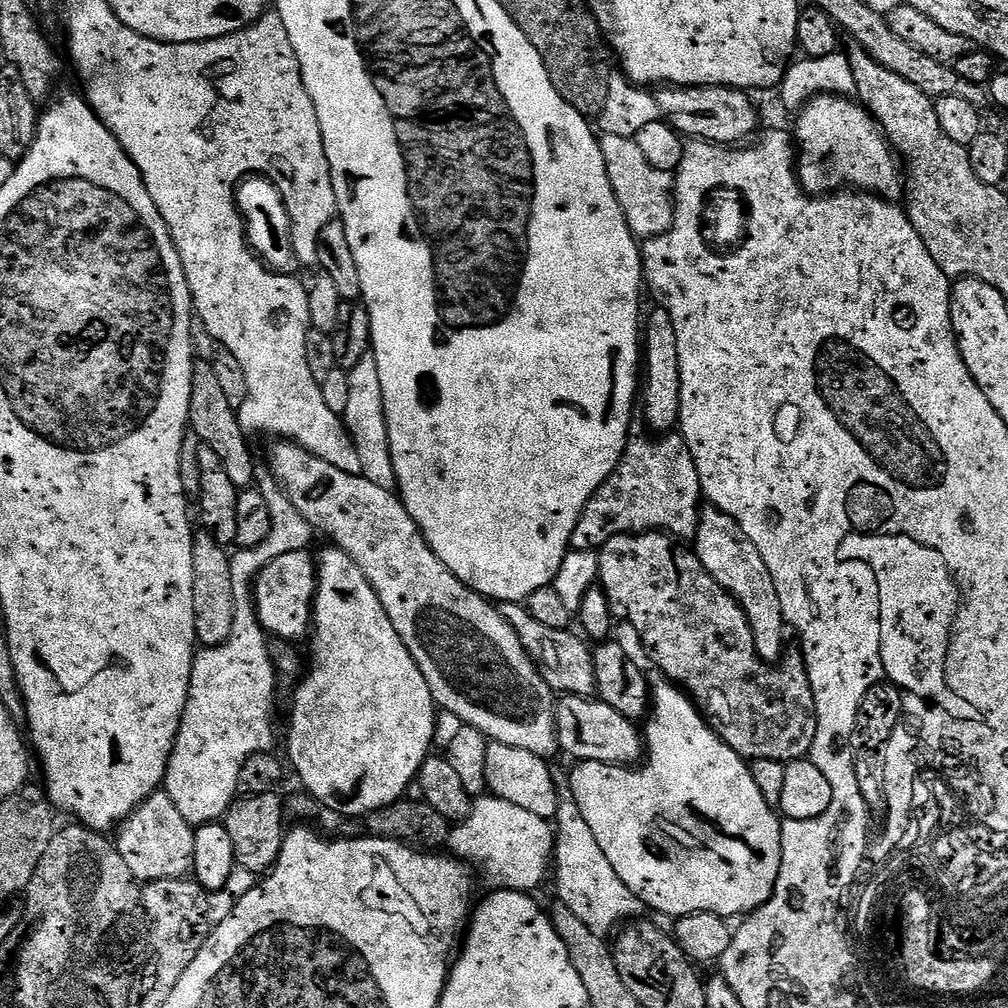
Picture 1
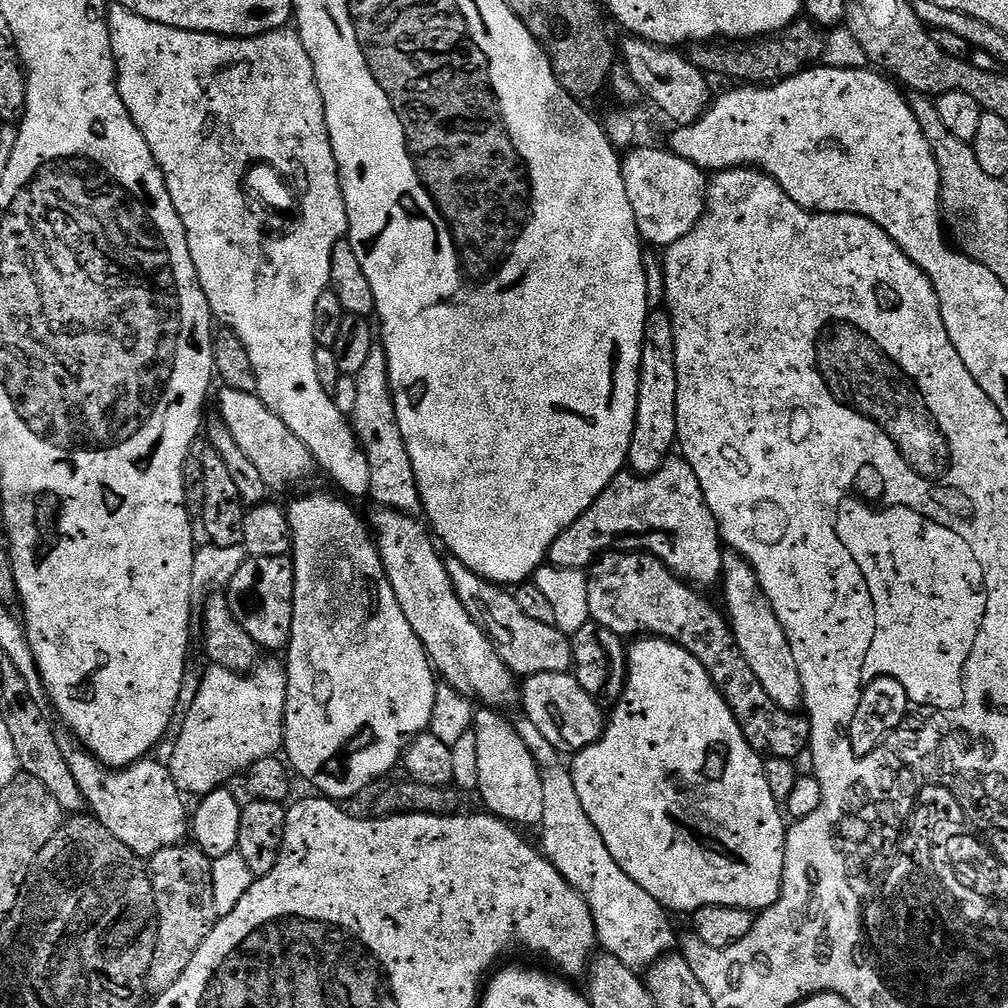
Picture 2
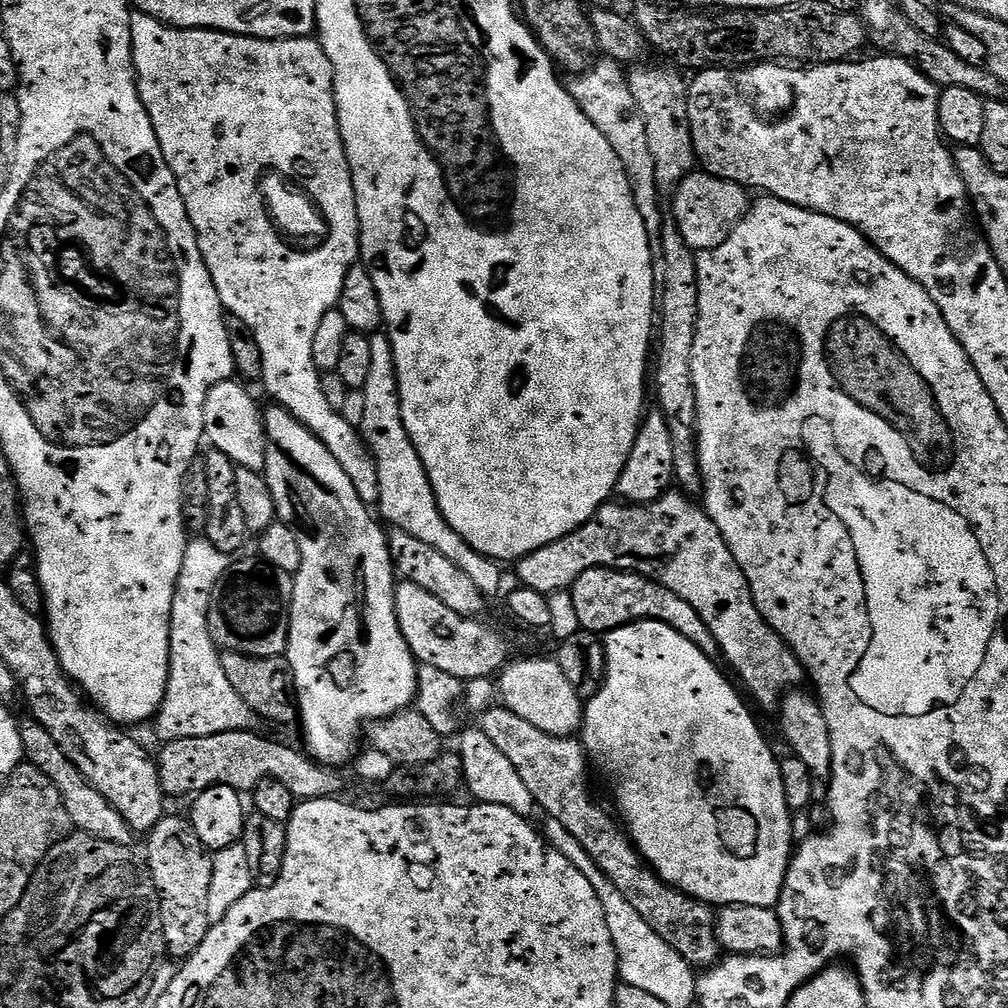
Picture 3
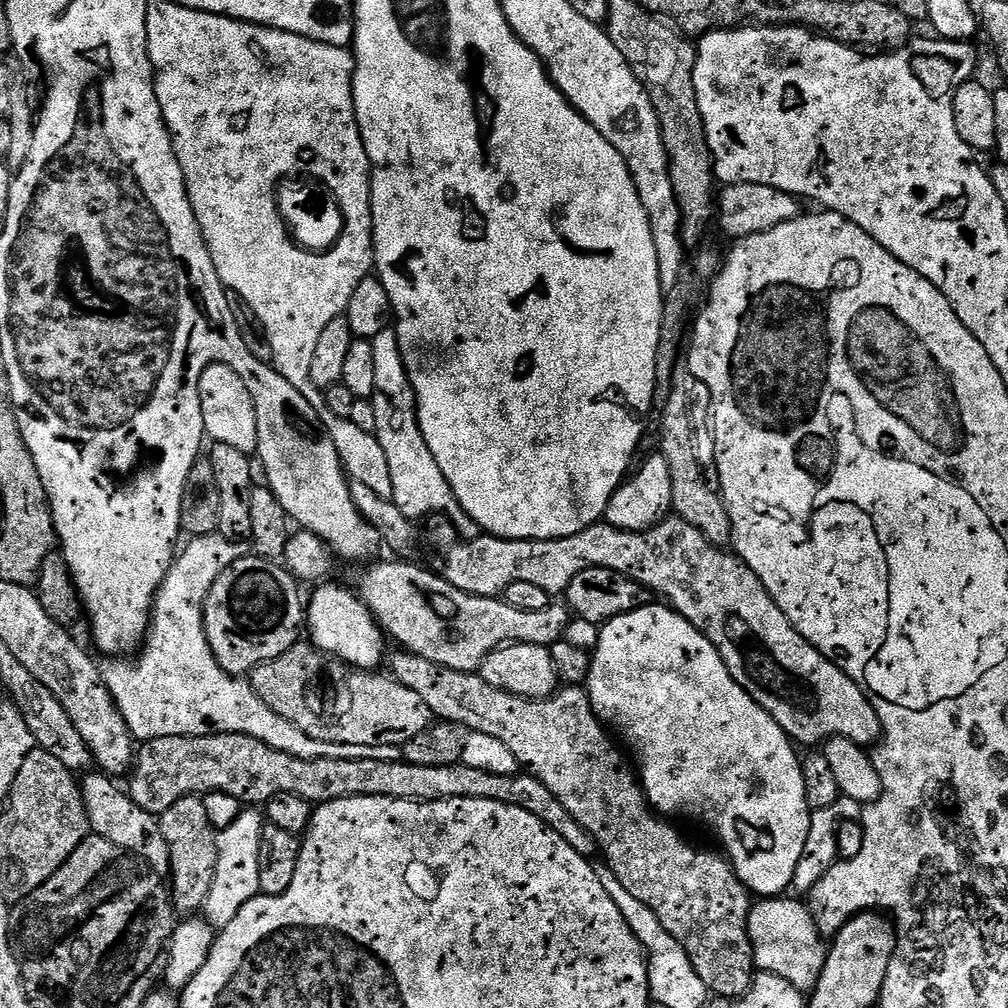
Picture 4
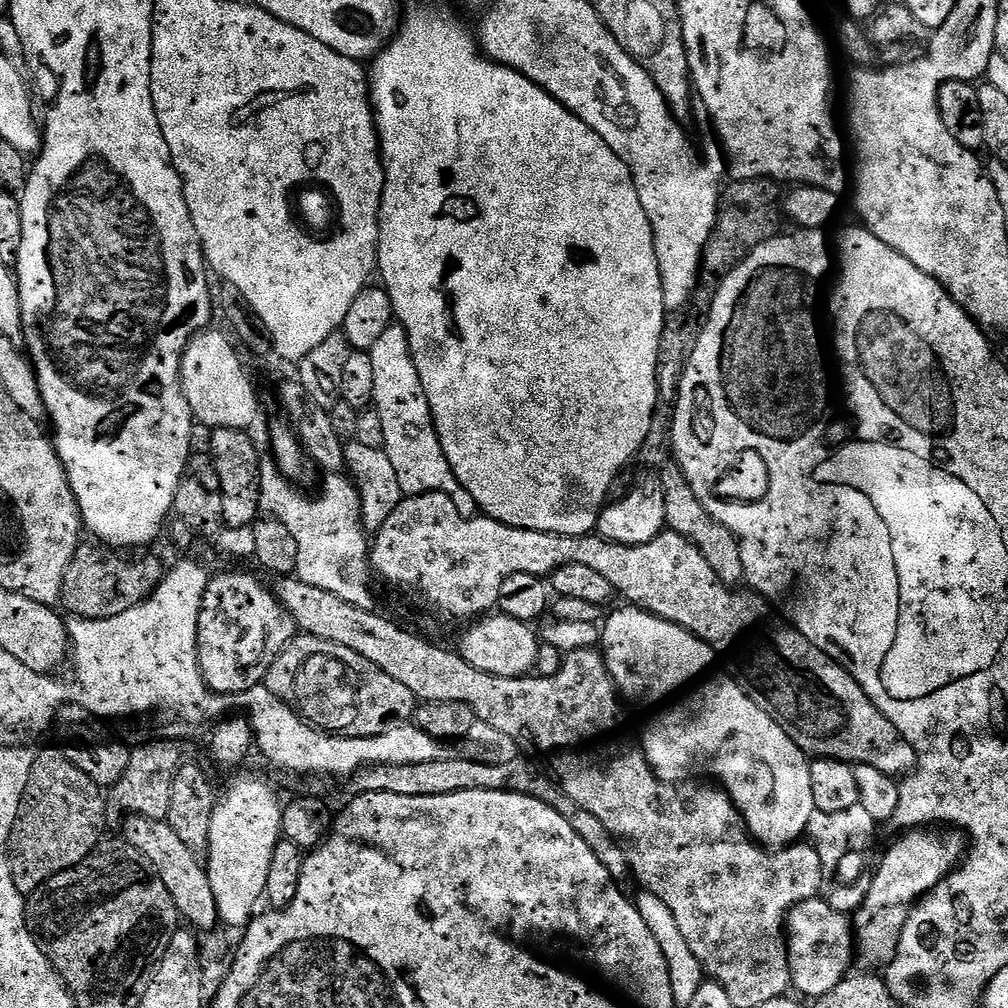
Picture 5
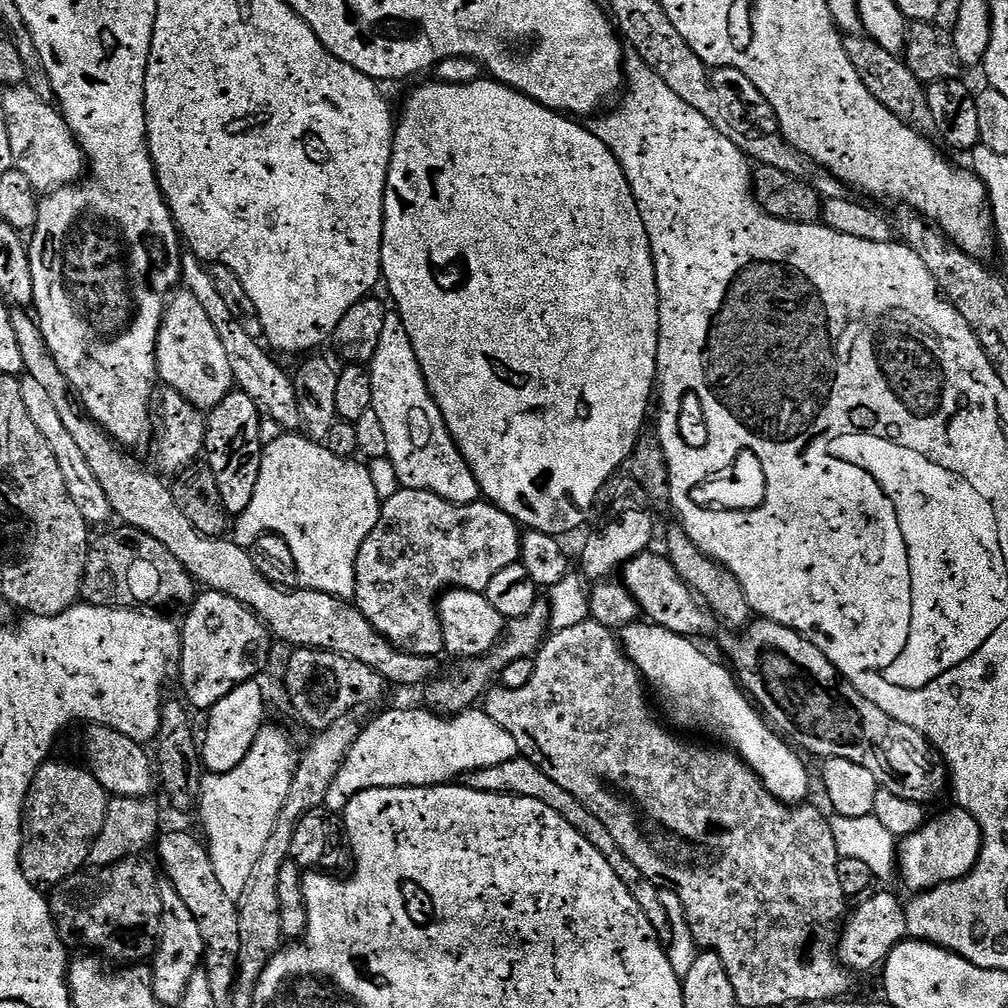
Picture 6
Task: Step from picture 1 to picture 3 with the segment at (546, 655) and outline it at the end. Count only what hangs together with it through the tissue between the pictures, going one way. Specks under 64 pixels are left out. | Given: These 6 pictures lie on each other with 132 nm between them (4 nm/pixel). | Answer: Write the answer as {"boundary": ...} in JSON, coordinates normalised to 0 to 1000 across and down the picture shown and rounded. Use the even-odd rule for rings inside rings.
{"boundary":[[[400,526],[388,529],[387,543],[392,566],[396,570],[398,567],[404,578],[415,579],[420,584],[427,585],[439,599],[446,601],[446,605],[450,605],[454,609],[470,612],[477,610],[476,606],[482,599],[482,592],[474,585],[474,581],[470,581],[469,575],[462,570],[462,565],[458,565],[450,558],[446,558],[446,554],[442,554],[442,550],[438,550],[431,542],[427,542],[415,534],[406,532]]]}

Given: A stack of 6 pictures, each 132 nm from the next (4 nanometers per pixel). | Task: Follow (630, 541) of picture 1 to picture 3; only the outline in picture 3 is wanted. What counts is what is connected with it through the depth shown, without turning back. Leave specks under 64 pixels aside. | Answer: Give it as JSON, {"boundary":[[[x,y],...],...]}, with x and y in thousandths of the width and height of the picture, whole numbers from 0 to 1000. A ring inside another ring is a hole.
{"boundary":[[[586,563],[567,578],[565,588],[572,617],[578,626],[602,629],[630,615],[652,615],[685,633],[701,651],[711,650],[710,634],[704,629],[700,617],[696,617],[692,605],[652,575],[631,567],[617,567],[613,563]]]}

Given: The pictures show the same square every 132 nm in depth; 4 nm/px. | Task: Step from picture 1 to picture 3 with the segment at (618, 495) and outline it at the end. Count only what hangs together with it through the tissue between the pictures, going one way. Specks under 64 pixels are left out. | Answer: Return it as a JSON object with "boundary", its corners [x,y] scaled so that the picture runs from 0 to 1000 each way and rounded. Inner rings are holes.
{"boundary":[[[664,486],[643,500],[597,500],[575,524],[516,555],[515,578],[541,589],[559,587],[586,563],[613,563],[652,575],[692,605],[710,634],[713,650],[722,654],[734,670],[733,678],[746,686],[747,692],[754,698],[769,699],[780,685],[800,675],[800,664],[786,642],[758,615],[740,569],[712,522],[691,497],[690,501],[671,487]]]}

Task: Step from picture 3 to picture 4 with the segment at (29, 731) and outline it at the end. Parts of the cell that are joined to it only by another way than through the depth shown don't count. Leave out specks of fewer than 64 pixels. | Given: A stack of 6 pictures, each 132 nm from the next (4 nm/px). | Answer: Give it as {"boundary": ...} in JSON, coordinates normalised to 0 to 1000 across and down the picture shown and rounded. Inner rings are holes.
{"boundary":[[[98,764],[88,765],[79,774],[79,787],[83,793],[91,825],[105,831],[105,835],[113,835],[113,839],[139,850],[159,870],[166,870],[171,864],[169,839],[165,839],[165,831],[161,831],[158,813],[152,807],[141,804],[141,800],[134,798],[126,785],[115,778],[118,777],[112,771]]]}

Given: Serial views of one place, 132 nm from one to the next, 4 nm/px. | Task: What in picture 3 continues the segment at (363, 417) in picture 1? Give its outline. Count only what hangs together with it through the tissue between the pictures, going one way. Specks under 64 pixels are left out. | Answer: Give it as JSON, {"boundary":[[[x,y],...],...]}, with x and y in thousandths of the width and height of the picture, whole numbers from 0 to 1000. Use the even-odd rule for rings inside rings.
{"boundary":[[[380,328],[368,330],[369,355],[367,357],[367,375],[363,375],[359,392],[361,395],[361,416],[359,432],[377,465],[376,511],[398,524],[406,532],[415,534],[431,542],[446,558],[462,565],[462,570],[474,581],[474,585],[482,593],[488,593],[496,587],[496,563],[493,557],[480,552],[470,545],[444,521],[438,506],[433,497],[429,479],[417,451],[401,425],[397,413],[397,390],[393,384],[393,360],[389,357],[389,342]]]}

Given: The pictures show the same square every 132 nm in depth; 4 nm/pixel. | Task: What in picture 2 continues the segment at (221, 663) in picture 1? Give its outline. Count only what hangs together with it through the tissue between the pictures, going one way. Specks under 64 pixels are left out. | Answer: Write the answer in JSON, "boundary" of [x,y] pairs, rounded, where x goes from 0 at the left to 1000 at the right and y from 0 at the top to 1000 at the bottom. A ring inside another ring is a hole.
{"boundary":[[[264,655],[255,658],[245,669],[210,661],[199,673],[198,684],[179,718],[179,727],[175,730],[175,739],[171,742],[171,754],[169,753],[171,771],[180,786],[191,786],[194,792],[201,792],[215,782],[223,781],[229,770],[234,770],[237,766],[239,769],[252,756],[275,749],[281,743],[286,669],[279,656],[277,659],[274,655]]]}

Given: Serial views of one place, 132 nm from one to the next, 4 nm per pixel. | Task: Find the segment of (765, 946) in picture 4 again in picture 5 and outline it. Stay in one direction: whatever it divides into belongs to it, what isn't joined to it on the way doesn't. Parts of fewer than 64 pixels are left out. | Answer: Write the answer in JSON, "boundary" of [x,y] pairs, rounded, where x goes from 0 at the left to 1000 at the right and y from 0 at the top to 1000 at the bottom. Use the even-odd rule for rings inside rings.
{"boundary":[[[817,891],[801,893],[782,904],[780,936],[786,980],[794,983],[795,989],[823,986],[823,982],[842,967],[844,960],[841,959],[847,956],[847,926],[842,910],[828,905]]]}

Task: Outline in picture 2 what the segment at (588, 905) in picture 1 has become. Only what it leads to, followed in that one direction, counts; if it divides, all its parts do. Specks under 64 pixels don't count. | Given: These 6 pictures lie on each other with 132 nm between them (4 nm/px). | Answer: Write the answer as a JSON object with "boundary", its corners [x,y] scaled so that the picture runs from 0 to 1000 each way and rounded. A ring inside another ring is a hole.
{"boundary":[[[519,708],[513,710],[513,713],[509,713],[508,719],[514,730],[522,738],[522,742],[531,752],[531,758],[536,764],[539,776],[540,810],[536,818],[536,825],[538,825],[537,844],[544,850],[544,853],[547,854],[554,865],[573,883],[575,889],[585,899],[586,909],[590,913],[592,934],[596,941],[602,947],[613,950],[618,957],[621,957],[627,963],[635,964],[646,959],[656,948],[664,945],[672,938],[673,929],[672,926],[669,927],[666,924],[667,921],[663,913],[665,911],[658,906],[652,894],[637,883],[613,859],[613,855],[609,854],[609,849],[602,842],[601,835],[597,834],[596,827],[590,822],[589,817],[585,815],[585,812],[582,811],[577,801],[577,796],[573,793],[566,763],[561,755],[560,757],[558,756],[560,754],[559,749],[552,741],[546,739],[546,736],[535,725],[534,720],[531,720],[524,710]]]}

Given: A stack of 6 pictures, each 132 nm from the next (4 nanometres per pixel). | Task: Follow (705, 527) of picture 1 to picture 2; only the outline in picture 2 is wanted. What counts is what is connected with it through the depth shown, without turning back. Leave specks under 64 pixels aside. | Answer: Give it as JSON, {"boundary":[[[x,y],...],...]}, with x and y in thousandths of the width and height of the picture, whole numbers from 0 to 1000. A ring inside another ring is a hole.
{"boundary":[[[719,549],[715,574],[714,583],[718,585],[720,597],[718,605],[729,631],[730,643],[769,698],[781,706],[793,705],[797,701],[798,686],[788,647],[747,563],[730,549]]]}

